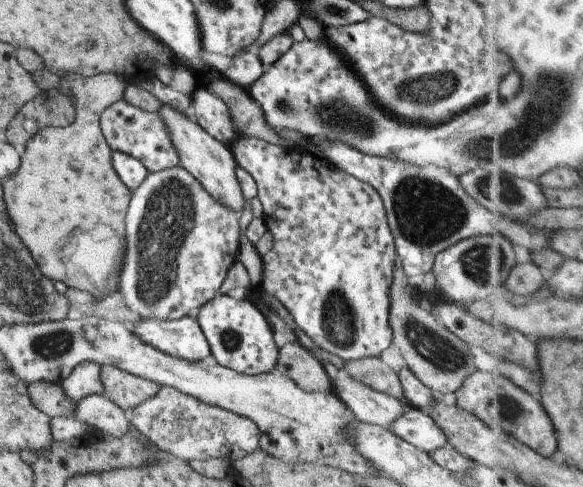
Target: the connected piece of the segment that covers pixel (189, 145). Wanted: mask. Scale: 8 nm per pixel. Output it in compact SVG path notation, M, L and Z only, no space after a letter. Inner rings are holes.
M160 103L160 109L156 111L156 115L164 121L164 125L170 133L170 143L178 153L179 165L198 180L198 183L214 201L218 199L218 203L222 203L224 207L228 207L228 209L232 209L240 215L240 212L244 209L244 197L242 197L240 185L234 177L234 167L237 165L229 148L208 135L192 117L182 115L182 111L178 113L172 107Z

